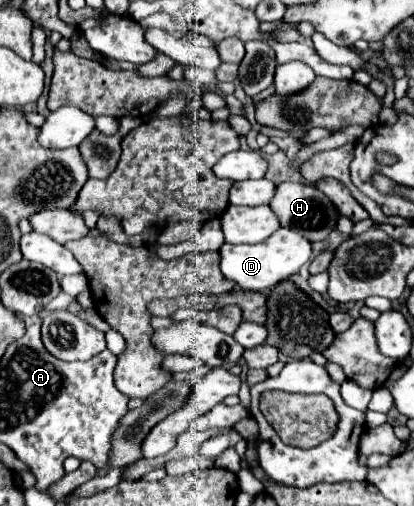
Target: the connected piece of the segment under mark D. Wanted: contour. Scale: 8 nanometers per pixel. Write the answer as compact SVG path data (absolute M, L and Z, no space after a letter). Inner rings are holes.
M279 228L271 238L267 238L261 244L251 246L223 244L219 254L221 254L221 270L229 280L237 282L241 288L247 290L267 290L283 280L289 280L293 274L301 270L301 266L311 258L311 242L289 228Z

